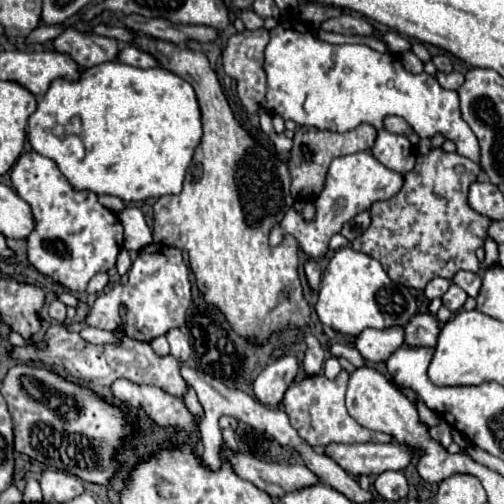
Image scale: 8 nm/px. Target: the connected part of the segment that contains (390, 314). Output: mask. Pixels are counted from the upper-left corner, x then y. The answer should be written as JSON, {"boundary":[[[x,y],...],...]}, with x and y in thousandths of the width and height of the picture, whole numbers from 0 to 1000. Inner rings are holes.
{"boundary":[[[694,488],[663,500],[639,544],[627,599],[627,623],[639,643],[687,667],[710,667],[726,651],[762,655],[778,647],[806,647],[825,619],[829,607],[817,579],[806,567],[778,560],[750,516],[706,500]]]}

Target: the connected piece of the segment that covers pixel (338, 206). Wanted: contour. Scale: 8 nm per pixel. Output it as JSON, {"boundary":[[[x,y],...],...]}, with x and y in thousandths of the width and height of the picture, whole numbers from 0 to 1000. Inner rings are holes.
{"boundary":[[[706,302],[706,306],[663,313],[651,333],[651,345],[647,345],[643,377],[623,397],[627,433],[619,433],[619,440],[603,440],[603,429],[591,417],[575,413],[567,421],[567,429],[560,433],[560,440],[540,452],[536,488],[552,488],[567,464],[579,464],[591,476],[591,484],[607,508],[615,508],[619,516],[635,512],[651,500],[655,472],[667,460],[675,460],[690,437],[698,437],[706,425],[722,421],[722,417],[730,417],[742,401],[778,393],[794,377],[794,369],[798,369],[798,349],[770,337],[734,302]]]}

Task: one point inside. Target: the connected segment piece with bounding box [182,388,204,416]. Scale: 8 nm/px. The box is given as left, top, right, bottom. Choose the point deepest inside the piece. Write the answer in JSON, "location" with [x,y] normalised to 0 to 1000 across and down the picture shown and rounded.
{"location":[377,794]}

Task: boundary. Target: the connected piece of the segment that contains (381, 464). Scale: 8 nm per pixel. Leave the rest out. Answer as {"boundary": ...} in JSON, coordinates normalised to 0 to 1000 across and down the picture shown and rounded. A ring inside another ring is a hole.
{"boundary":[[[790,877],[774,881],[651,881],[647,905],[679,925],[698,944],[750,944],[762,933],[798,933],[810,925],[821,897]]]}

